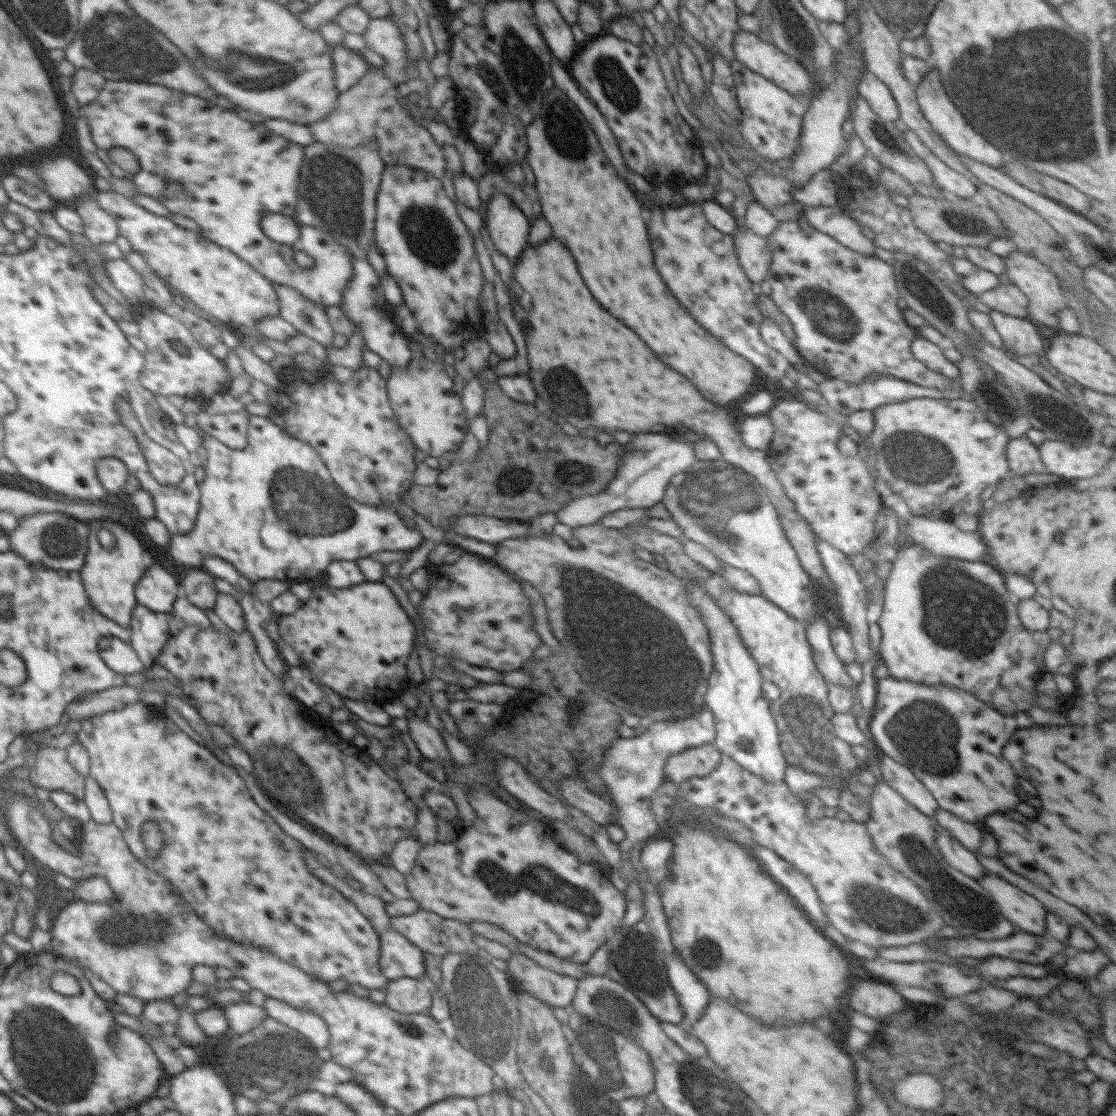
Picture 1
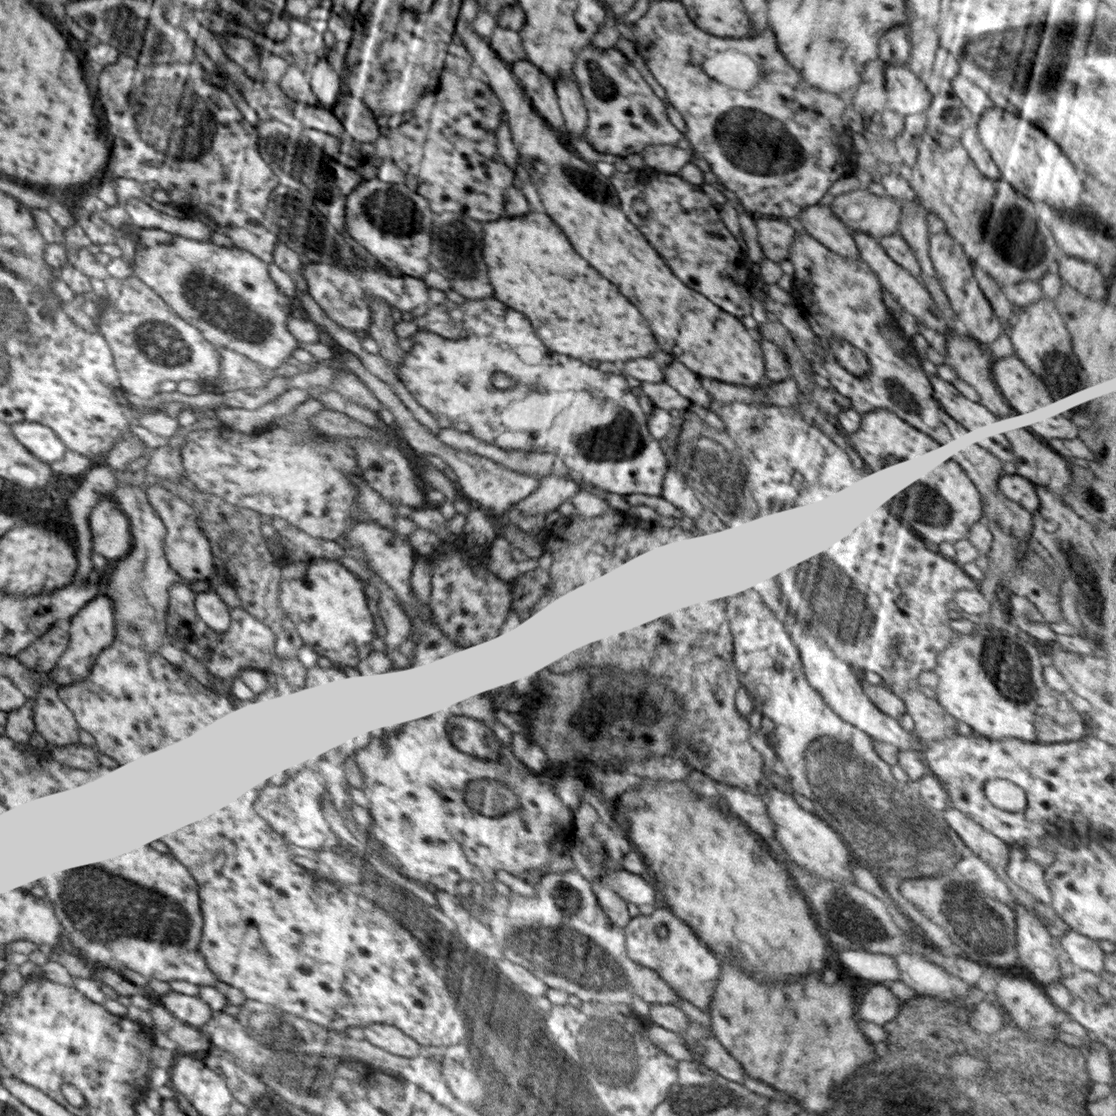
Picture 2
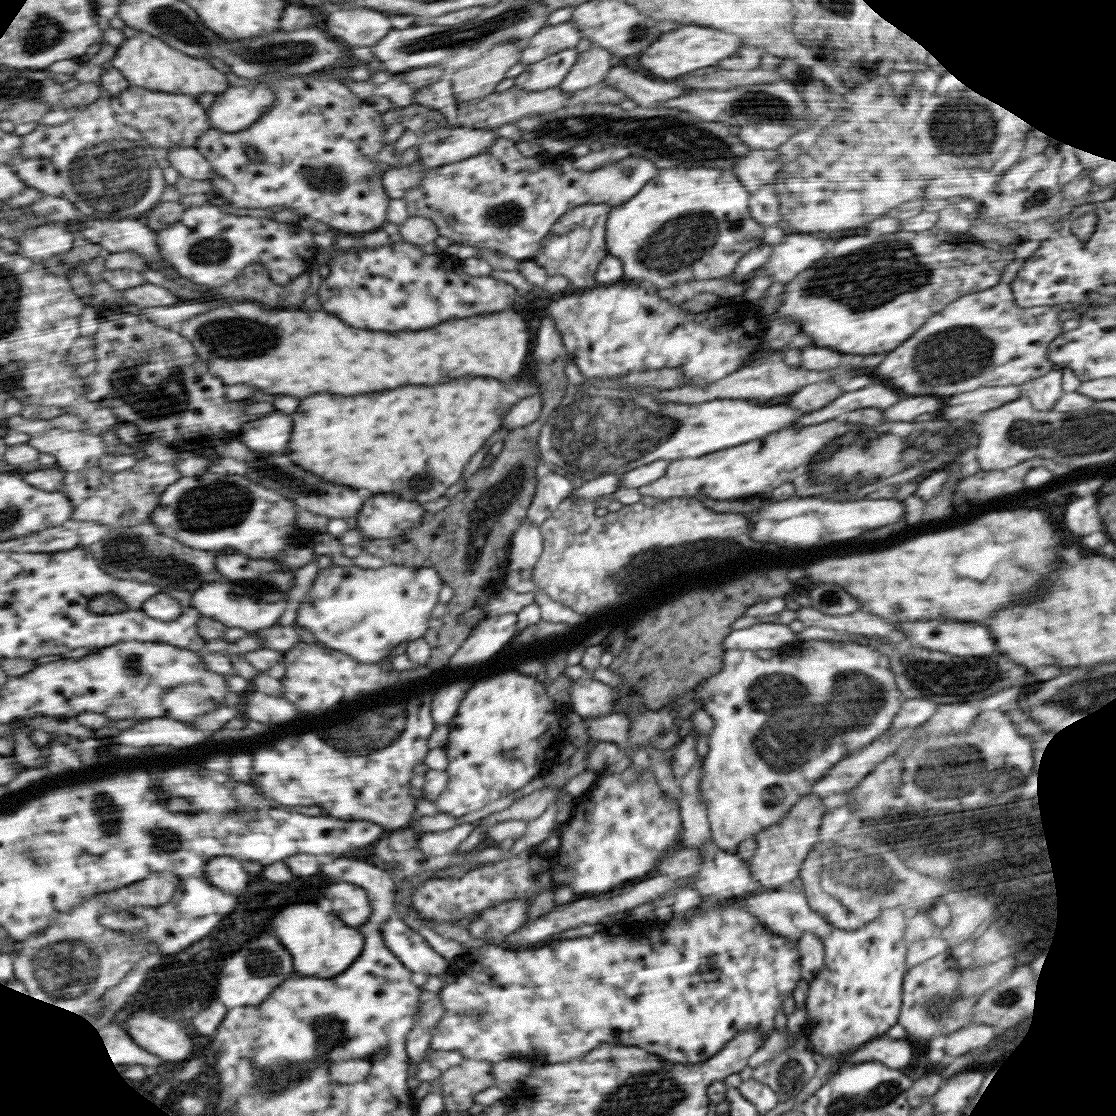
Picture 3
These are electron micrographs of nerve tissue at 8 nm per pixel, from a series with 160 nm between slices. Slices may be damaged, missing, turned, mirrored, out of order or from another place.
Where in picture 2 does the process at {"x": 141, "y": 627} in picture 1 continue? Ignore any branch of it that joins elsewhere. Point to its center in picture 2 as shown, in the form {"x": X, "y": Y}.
{"x": 94, "y": 628}

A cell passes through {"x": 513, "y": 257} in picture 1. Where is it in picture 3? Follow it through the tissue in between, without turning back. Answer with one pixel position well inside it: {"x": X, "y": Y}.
{"x": 272, "y": 433}

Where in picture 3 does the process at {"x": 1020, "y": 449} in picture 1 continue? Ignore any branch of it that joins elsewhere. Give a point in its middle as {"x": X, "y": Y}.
{"x": 755, "y": 170}

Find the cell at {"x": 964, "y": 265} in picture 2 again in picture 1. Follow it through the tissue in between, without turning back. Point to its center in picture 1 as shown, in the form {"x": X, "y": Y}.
{"x": 977, "y": 280}

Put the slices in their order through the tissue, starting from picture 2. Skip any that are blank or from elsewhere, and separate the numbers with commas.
2, 3, 1

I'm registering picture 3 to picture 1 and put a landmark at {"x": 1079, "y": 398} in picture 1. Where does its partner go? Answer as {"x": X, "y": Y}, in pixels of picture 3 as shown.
{"x": 721, "y": 79}

